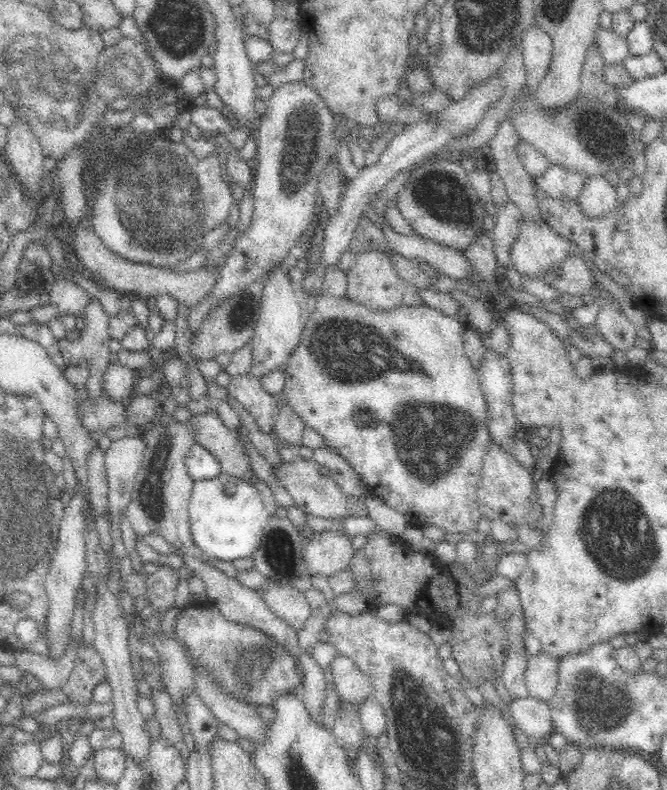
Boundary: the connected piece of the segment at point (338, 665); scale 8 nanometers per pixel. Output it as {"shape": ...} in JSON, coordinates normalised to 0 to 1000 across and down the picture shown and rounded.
{"shape":[[[501,829],[495,835],[498,862],[508,881],[519,887],[538,887],[559,878],[558,865],[543,854],[529,835],[516,829]]]}

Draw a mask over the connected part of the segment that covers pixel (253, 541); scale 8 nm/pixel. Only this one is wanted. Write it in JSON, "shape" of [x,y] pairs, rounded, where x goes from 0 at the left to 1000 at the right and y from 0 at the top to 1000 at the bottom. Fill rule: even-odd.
{"shape":[[[331,599],[322,605],[291,610],[283,630],[285,682],[301,704],[312,709],[324,706],[330,711],[351,711],[360,706],[376,706],[393,687],[396,671],[405,658],[402,646],[381,614],[363,605]]]}

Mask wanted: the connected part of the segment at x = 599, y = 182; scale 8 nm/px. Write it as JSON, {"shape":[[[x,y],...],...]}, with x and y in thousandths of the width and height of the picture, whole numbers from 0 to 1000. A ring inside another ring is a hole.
{"shape":[[[891,222],[885,225],[867,251],[874,266],[889,276],[915,270],[925,259],[925,253],[924,238],[912,232],[906,222]]]}

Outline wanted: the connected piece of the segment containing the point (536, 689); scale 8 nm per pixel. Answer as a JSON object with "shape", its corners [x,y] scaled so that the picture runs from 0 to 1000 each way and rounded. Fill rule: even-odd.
{"shape":[[[816,824],[808,829],[793,830],[792,847],[787,852],[790,878],[798,884],[825,891],[835,873],[835,834]]]}

